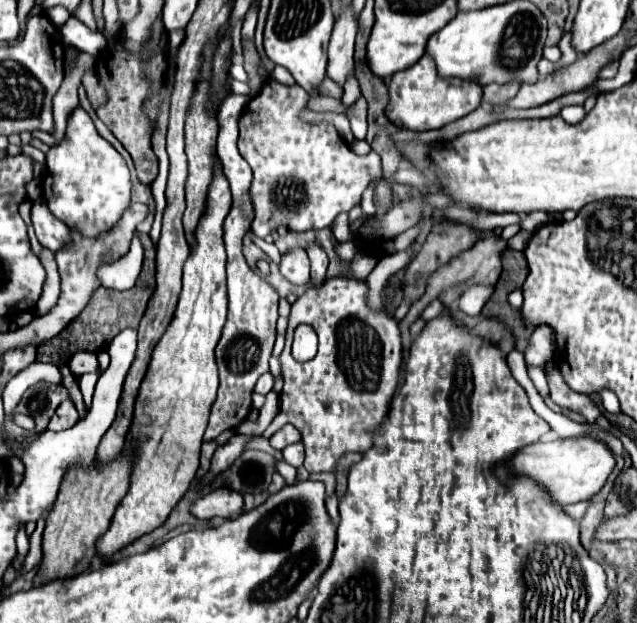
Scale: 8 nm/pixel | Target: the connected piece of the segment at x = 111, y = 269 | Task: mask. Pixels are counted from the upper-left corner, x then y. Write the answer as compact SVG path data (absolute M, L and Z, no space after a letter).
M133 236L131 248L125 256L109 262L101 262L97 268L97 278L103 288L113 290L129 290L135 286L143 262L143 246L137 236Z

